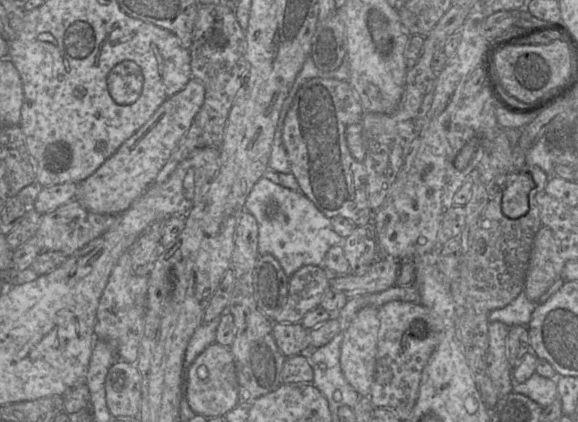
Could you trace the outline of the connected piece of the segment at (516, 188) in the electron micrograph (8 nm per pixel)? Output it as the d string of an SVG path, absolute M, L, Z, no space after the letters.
M527 172L507 174L502 211L510 219L517 219L529 211L529 194L535 183Z

